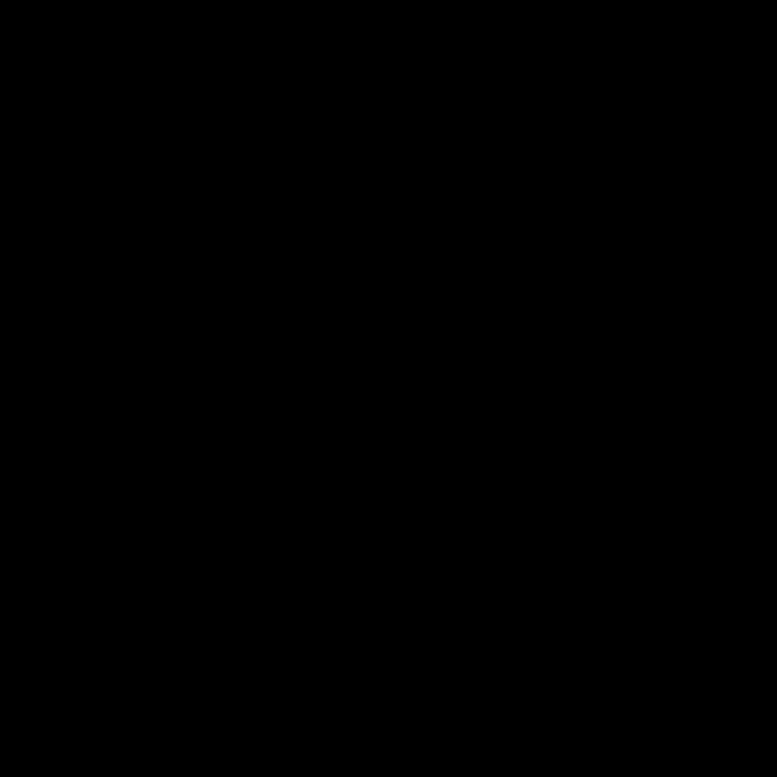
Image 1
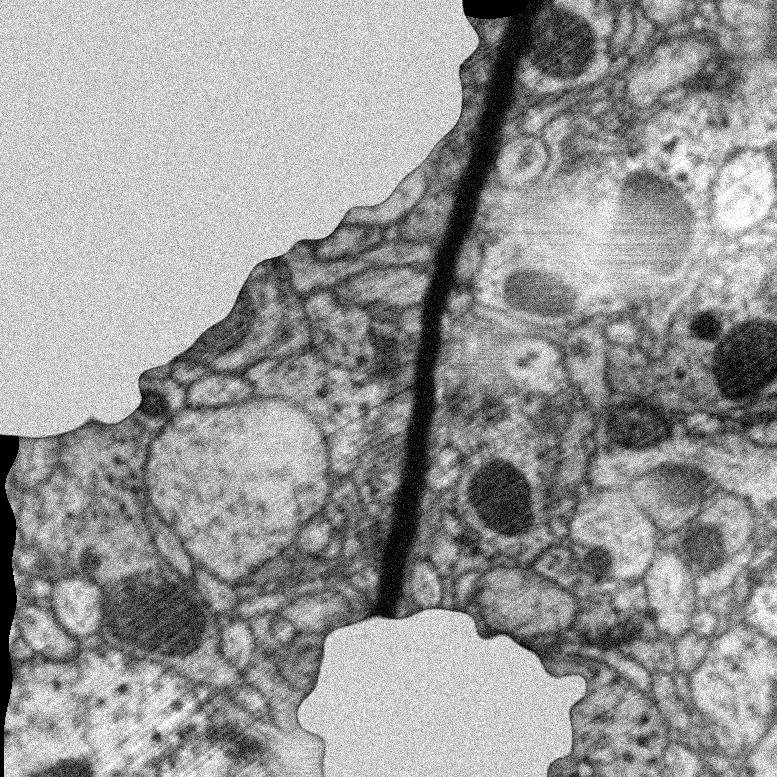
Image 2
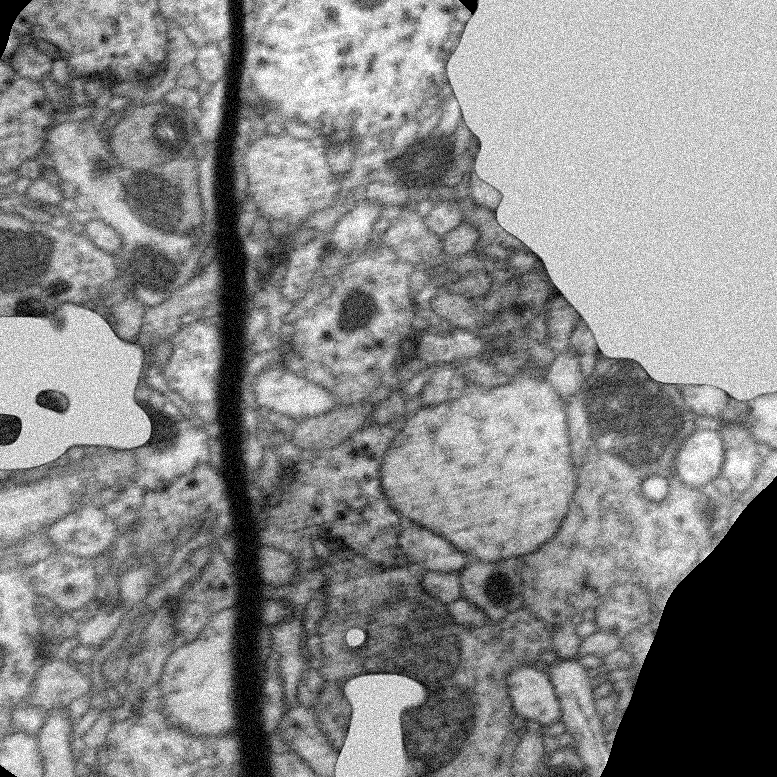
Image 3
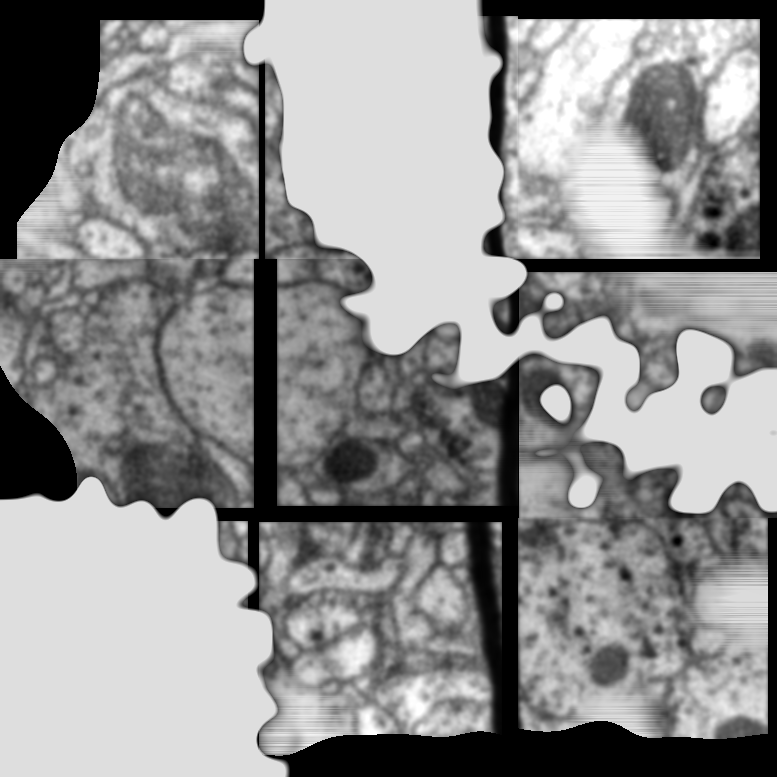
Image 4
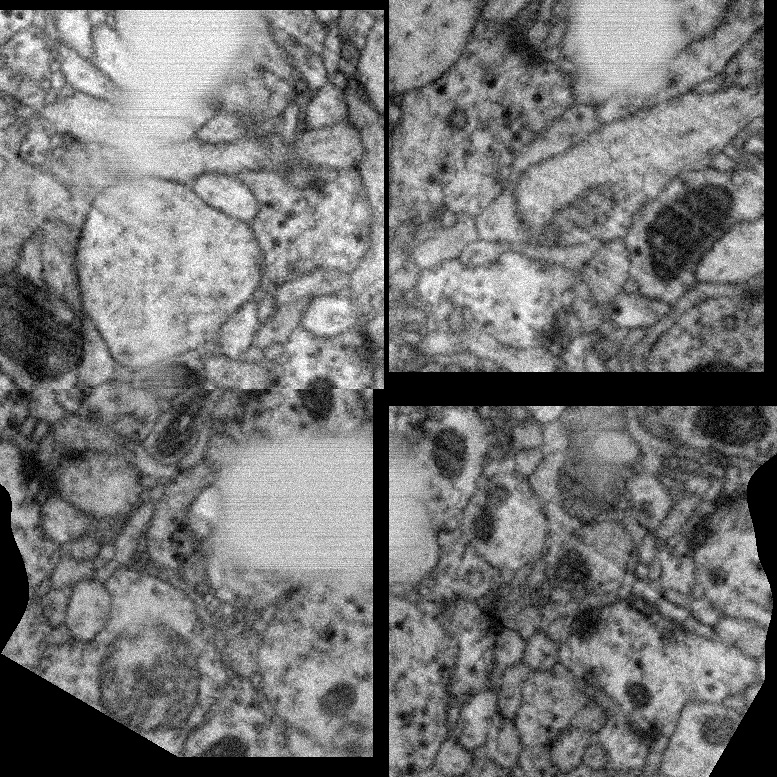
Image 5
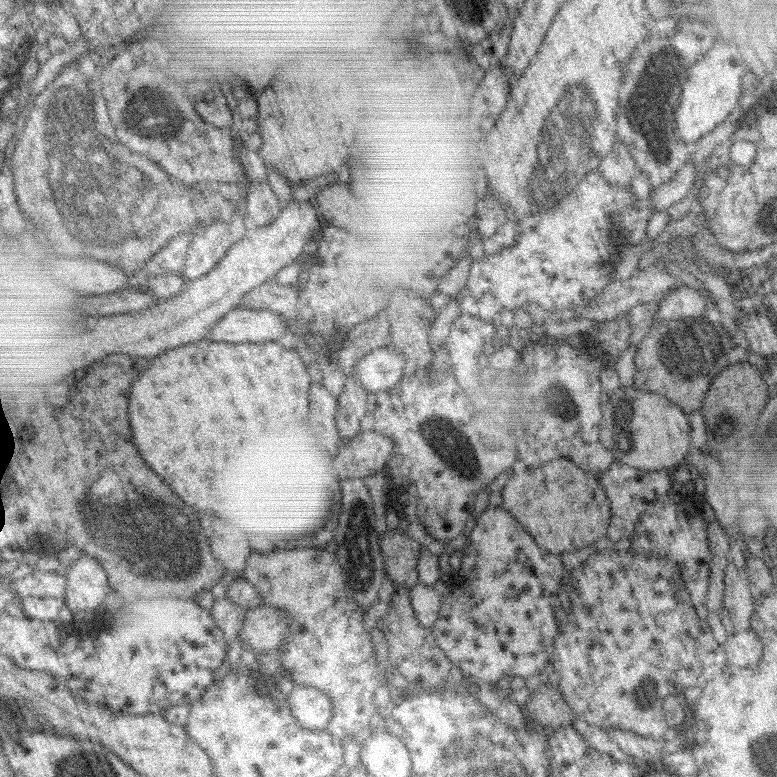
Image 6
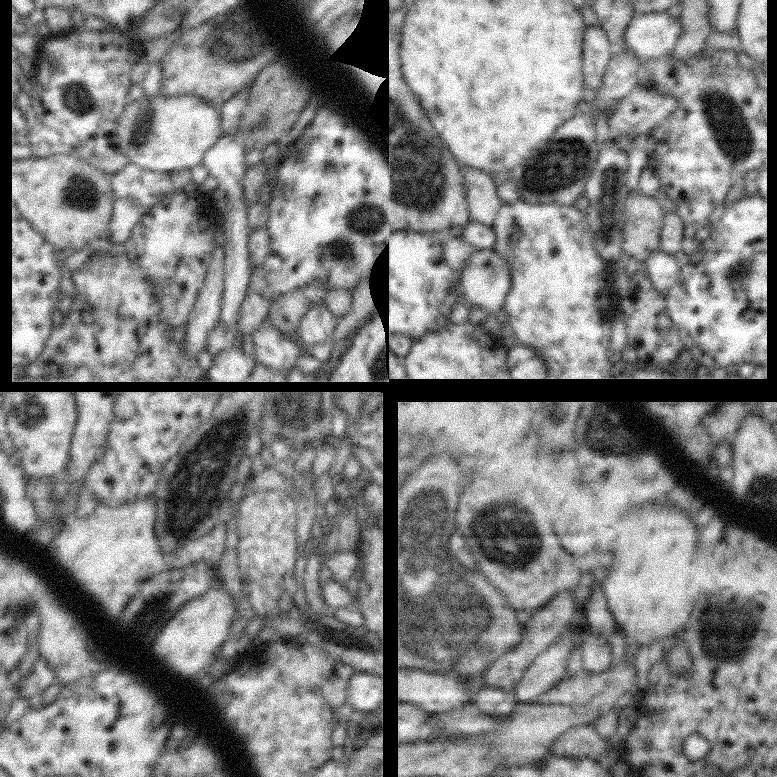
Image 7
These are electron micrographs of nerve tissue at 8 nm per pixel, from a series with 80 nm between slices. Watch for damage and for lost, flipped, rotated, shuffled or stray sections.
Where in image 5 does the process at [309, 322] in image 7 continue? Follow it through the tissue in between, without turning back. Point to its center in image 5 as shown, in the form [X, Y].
[566, 754]

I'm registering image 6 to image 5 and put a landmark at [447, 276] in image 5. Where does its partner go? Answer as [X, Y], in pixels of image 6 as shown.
[489, 278]

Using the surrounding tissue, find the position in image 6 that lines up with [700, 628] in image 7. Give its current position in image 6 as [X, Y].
[356, 175]

